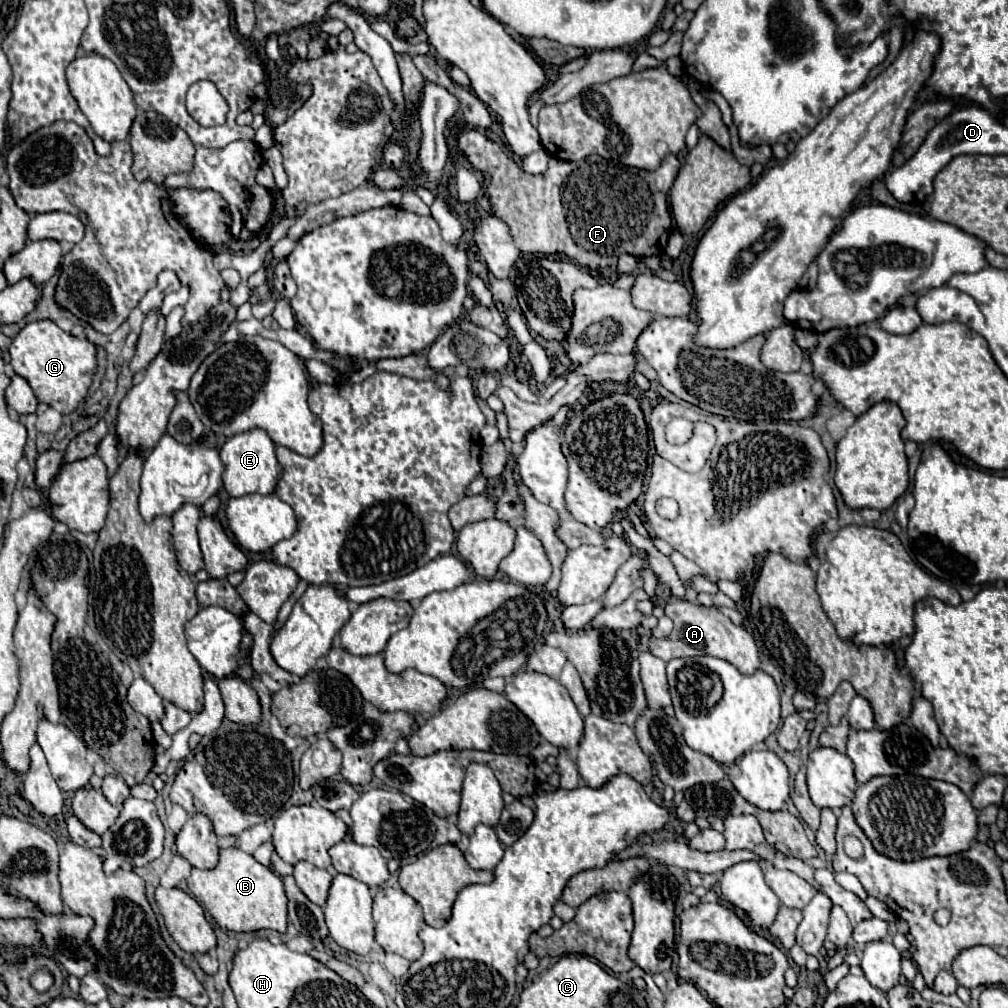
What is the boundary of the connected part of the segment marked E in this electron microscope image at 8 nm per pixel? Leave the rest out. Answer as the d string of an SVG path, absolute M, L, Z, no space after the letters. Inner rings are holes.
M252 429L248 433L230 437L220 449L220 459L224 463L222 481L224 481L226 491L232 497L242 497L248 493L260 493L260 495L274 493L280 471L278 471L278 461L274 455L274 443L266 431Z

